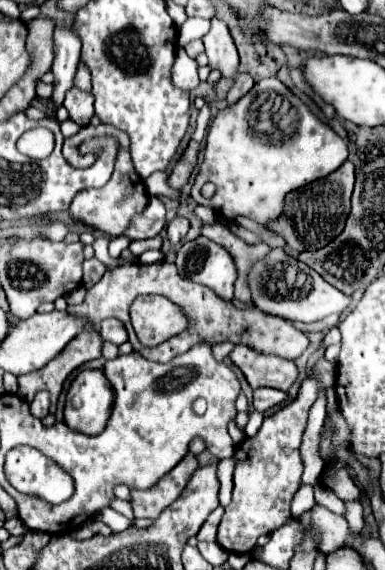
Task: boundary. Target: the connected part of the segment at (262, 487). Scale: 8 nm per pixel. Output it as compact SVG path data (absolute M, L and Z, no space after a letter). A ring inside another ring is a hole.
M322 357L300 385L298 397L280 411L266 417L254 437L244 437L236 445L236 487L232 503L224 509L222 521L218 525L216 541L220 547L224 547L230 553L250 553L256 547L260 535L268 535L292 519L290 501L300 487L300 477L304 471L298 449L302 441L302 431L306 427L308 409L316 401L318 391L333 386L335 381L336 366Z

